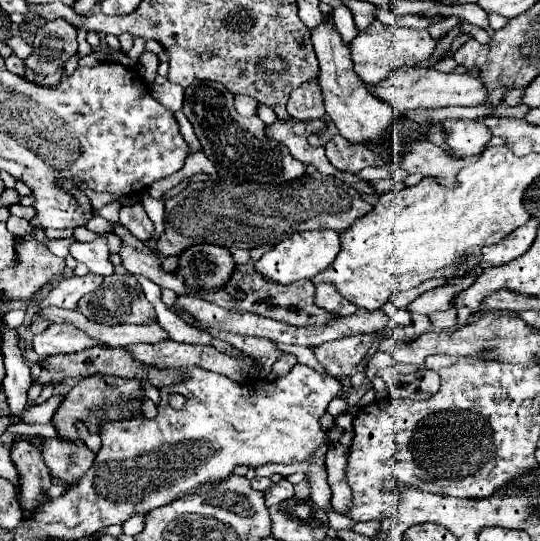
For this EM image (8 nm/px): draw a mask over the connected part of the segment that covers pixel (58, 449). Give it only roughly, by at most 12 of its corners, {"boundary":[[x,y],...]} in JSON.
{"boundary":[[44,438],[54,478],[76,484],[96,452],[82,440]]}

